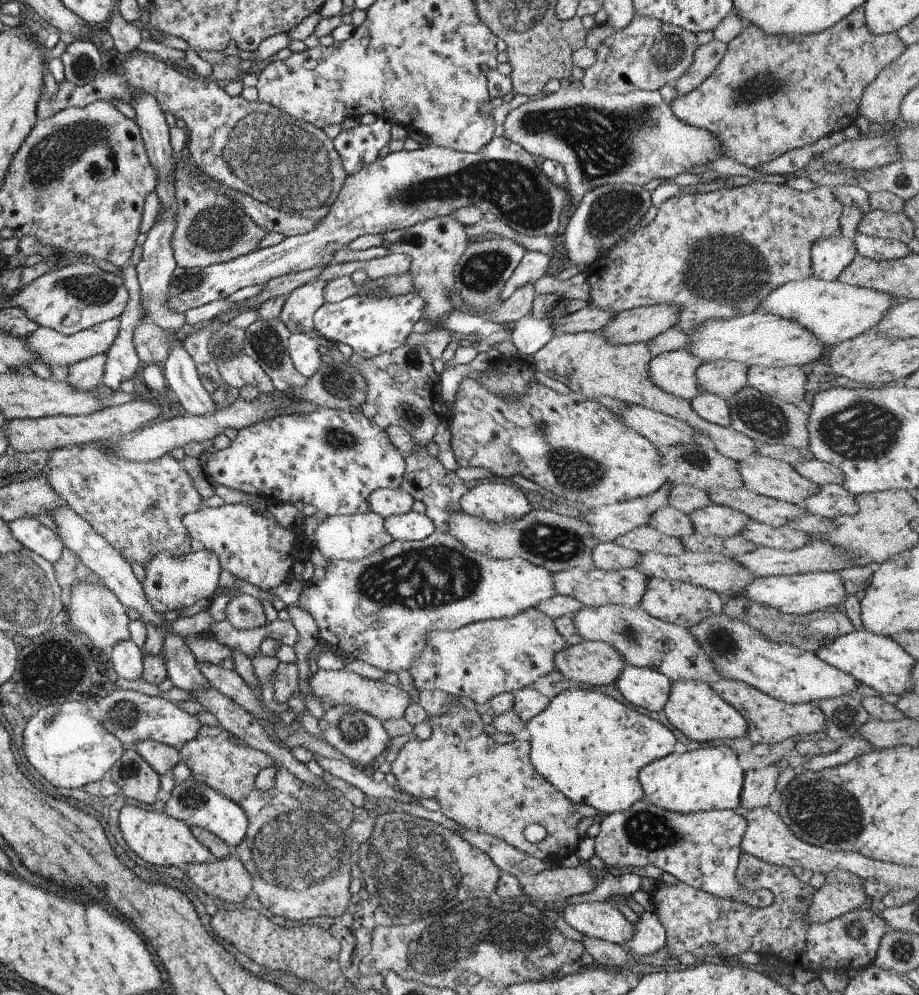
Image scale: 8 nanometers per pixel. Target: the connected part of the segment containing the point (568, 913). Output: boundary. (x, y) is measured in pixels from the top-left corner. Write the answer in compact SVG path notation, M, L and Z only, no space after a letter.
M605 901L567 905L561 916L586 937L621 945L633 937L633 924Z

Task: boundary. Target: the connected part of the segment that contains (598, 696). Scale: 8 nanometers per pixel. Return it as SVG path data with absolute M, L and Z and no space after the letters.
M565 689L558 693L543 711L540 711L526 723L526 726L528 732L530 732L531 763L535 766L536 772L541 774L546 781L552 783L552 786L555 786L562 794L565 794L570 801L593 806L598 812L606 812L607 814L629 810L636 801L642 800L643 790L638 780L640 769L643 769L644 766L649 765L652 761L660 760L674 752L674 746L676 746L676 736L674 736L672 730L669 730L663 723L646 716L646 714L640 714L640 712L634 710L634 708L630 708L630 706L626 706L626 704L622 704L622 702L615 700L613 697L604 695L600 691L588 689Z

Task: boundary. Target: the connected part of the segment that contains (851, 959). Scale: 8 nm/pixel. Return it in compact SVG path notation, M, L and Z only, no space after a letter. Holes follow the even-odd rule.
M743 852L735 875L746 890L770 891L773 894L772 904L752 909L744 903L718 898L680 881L668 884L661 879L656 880L655 893L650 894L649 900L655 906L653 912L665 928L665 948L670 950L672 958L685 958L687 954L692 954L694 959L714 954L727 958L750 950L757 952L763 959L776 958L793 969L801 967L817 973L834 971L839 975L852 974L872 964L882 937L892 931L880 913L868 906L823 923L807 923L809 906L816 889L810 883L799 880L787 866L771 865ZM854 922L864 926L858 938L848 934L848 928Z

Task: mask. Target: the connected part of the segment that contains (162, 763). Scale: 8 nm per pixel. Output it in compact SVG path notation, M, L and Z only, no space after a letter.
M152 739L136 743L134 749L160 776L182 762L178 748Z

